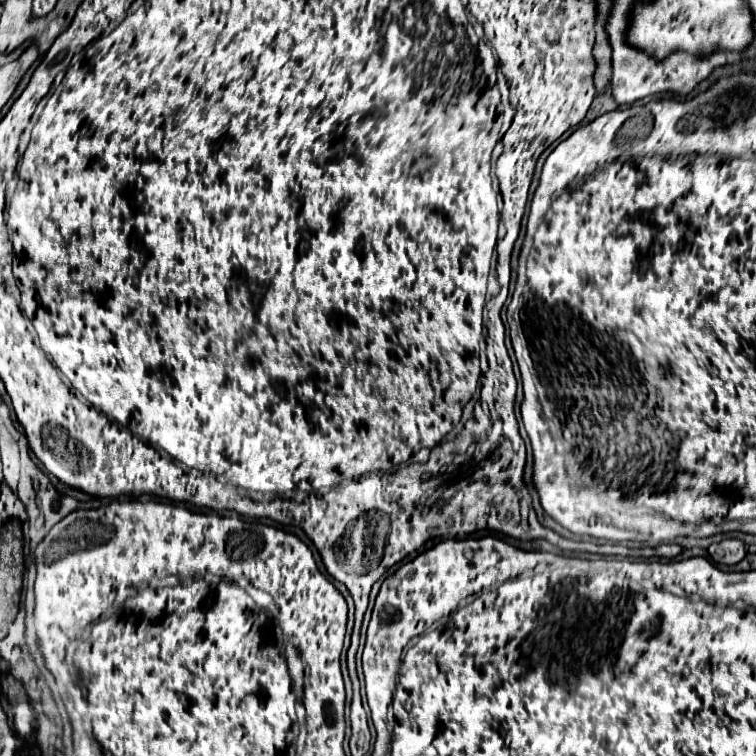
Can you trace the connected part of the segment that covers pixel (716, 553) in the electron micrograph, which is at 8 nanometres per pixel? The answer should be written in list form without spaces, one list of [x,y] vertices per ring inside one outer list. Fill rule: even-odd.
[[[723,539],[721,543],[713,543],[709,547],[709,555],[717,563],[733,565],[733,563],[739,563],[743,559],[743,555],[745,555],[745,543],[739,541],[739,539]]]

